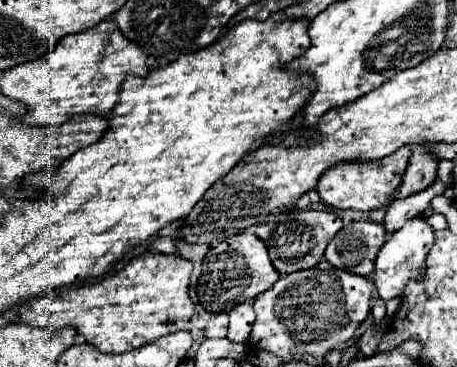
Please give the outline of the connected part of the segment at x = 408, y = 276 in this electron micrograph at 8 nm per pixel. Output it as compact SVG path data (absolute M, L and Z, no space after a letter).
M423 216L409 220L401 230L389 236L389 240L379 250L375 262L375 288L383 300L391 300L403 296L405 284L409 280L421 280L425 276L425 258L435 242L435 230L427 224Z

